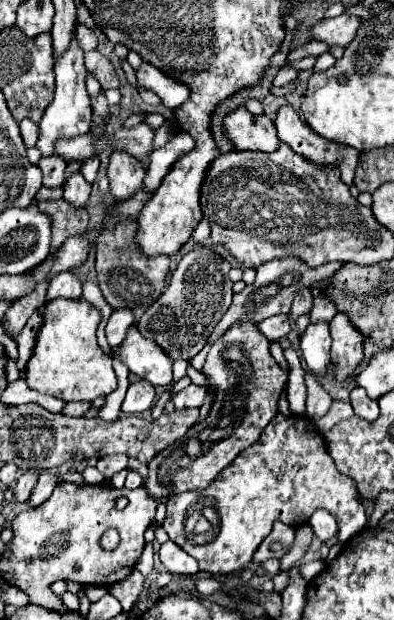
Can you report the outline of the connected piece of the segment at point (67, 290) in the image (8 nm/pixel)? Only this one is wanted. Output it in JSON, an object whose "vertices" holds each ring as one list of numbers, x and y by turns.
{"vertices":[[62,271,50,281,46,301,54,301,54,299,60,299,60,297,62,299,80,299,82,297,82,283,70,271]]}

